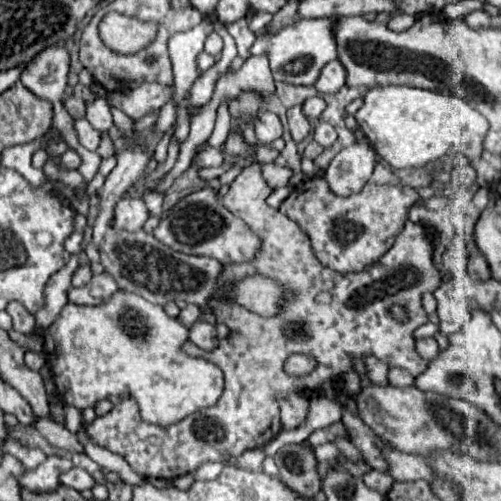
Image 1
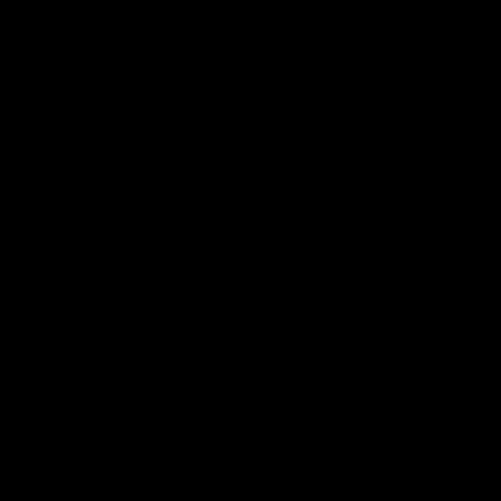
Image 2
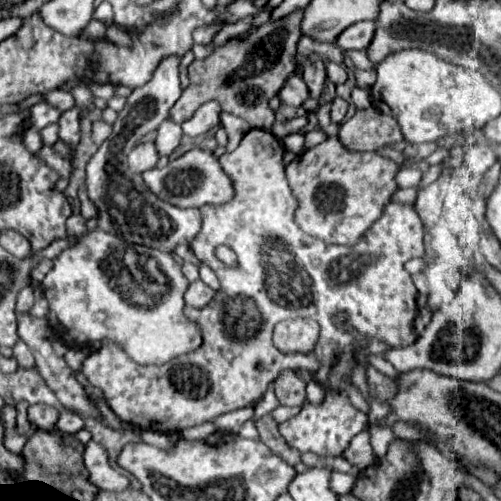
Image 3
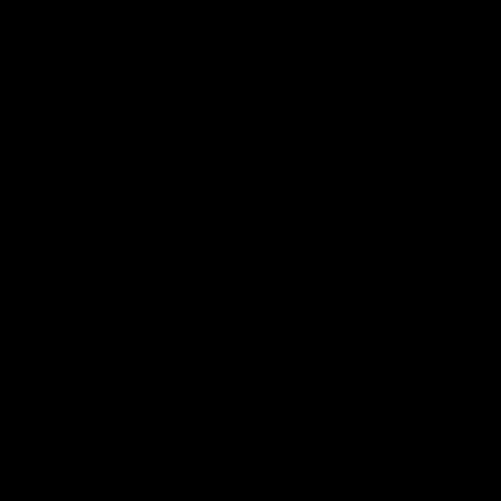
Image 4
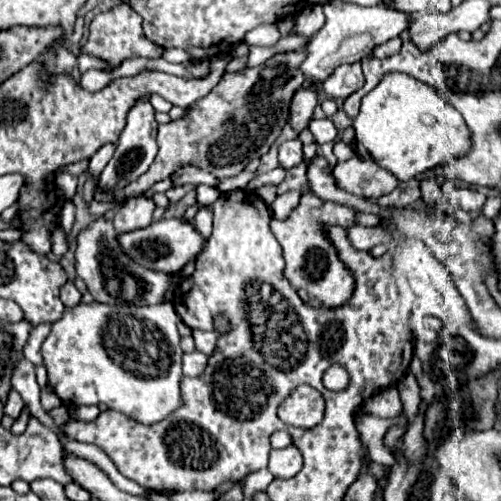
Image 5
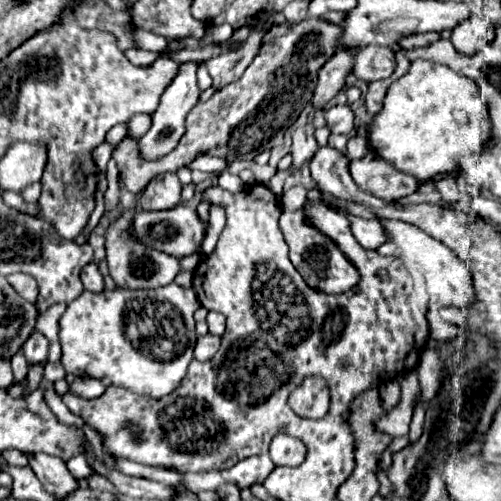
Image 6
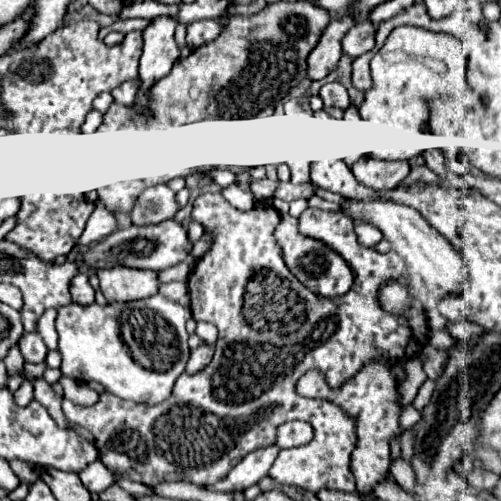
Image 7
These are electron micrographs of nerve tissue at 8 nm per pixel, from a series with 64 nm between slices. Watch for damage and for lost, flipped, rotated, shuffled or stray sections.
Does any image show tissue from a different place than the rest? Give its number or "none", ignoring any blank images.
none

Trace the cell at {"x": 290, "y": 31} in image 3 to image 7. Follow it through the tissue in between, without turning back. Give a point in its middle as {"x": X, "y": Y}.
{"x": 234, "y": 82}

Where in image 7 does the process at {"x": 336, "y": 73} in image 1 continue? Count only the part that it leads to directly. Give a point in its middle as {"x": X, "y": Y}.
{"x": 359, "y": 41}

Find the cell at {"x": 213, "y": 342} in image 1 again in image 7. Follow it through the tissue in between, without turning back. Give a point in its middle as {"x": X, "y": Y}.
{"x": 201, "y": 359}

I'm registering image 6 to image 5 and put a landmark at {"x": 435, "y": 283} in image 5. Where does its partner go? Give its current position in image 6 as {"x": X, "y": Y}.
{"x": 454, "y": 279}

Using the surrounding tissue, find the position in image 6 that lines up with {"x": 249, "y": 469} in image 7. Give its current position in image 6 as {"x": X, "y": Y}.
{"x": 244, "y": 473}

